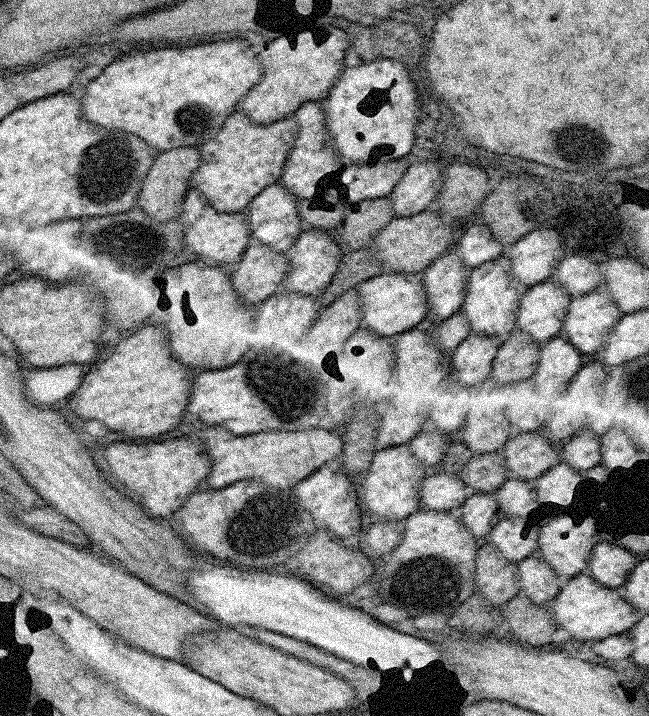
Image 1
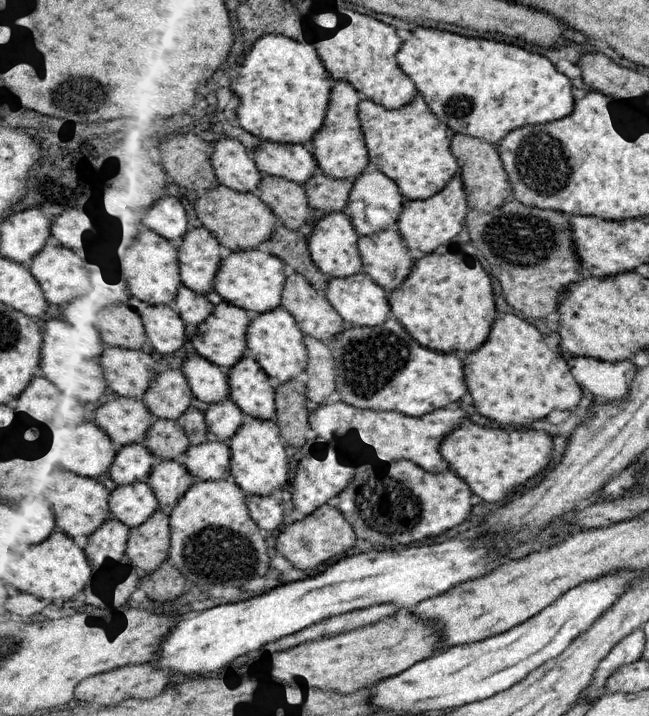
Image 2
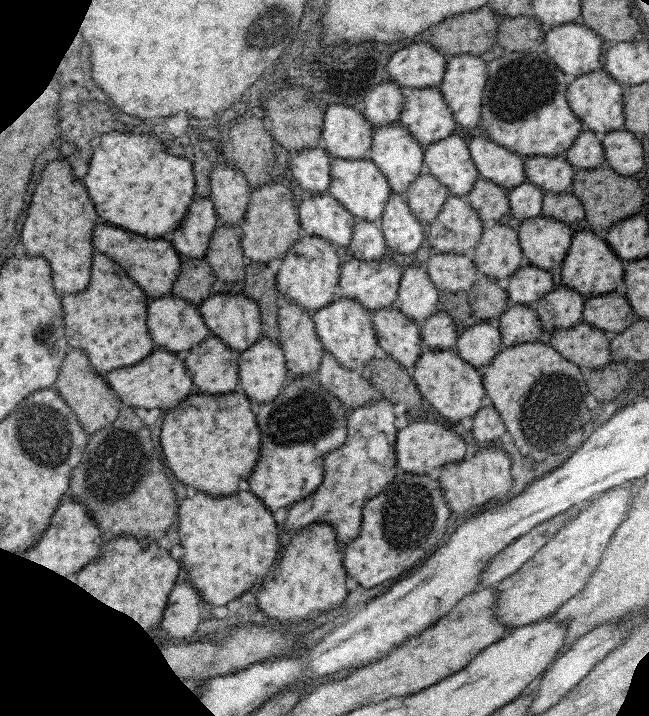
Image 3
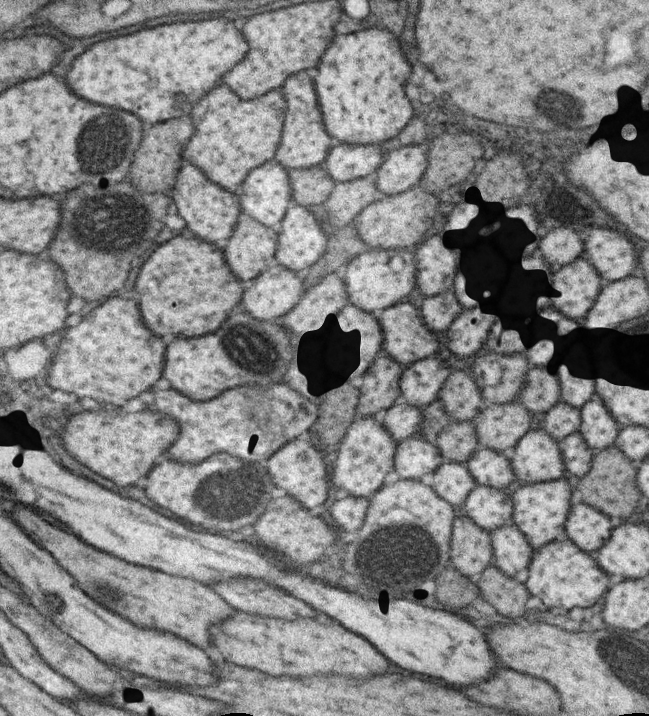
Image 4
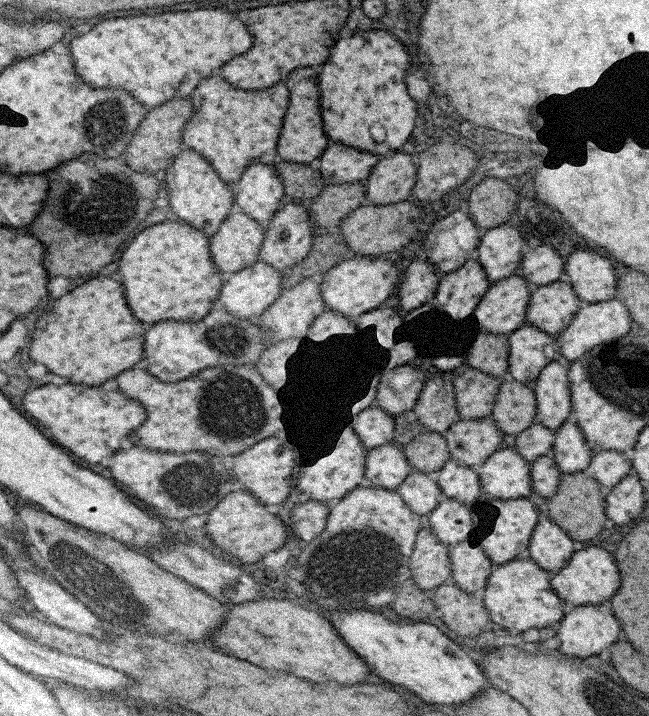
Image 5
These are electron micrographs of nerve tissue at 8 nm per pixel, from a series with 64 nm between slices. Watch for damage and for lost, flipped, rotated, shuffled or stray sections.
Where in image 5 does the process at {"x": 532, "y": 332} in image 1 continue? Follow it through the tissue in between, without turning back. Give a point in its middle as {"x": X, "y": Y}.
{"x": 501, "y": 311}

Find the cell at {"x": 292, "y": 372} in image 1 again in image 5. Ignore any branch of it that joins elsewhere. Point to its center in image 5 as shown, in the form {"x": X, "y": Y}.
{"x": 174, "y": 351}

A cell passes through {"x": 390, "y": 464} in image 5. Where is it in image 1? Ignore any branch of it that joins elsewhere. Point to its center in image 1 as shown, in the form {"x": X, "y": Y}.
{"x": 441, "y": 491}

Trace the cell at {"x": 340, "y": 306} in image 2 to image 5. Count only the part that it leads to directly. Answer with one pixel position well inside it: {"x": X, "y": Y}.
{"x": 248, "y": 294}

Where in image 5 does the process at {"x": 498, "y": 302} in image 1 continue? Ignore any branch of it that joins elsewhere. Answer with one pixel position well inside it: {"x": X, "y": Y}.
{"x": 457, "y": 295}

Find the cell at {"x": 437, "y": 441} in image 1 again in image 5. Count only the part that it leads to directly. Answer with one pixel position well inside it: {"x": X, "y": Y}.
{"x": 373, "y": 426}

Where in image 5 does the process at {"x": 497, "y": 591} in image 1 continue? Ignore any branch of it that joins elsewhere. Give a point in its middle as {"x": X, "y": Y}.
{"x": 429, "y": 562}

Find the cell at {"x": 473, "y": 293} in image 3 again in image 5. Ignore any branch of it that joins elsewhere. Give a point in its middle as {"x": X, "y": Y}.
{"x": 428, "y": 453}

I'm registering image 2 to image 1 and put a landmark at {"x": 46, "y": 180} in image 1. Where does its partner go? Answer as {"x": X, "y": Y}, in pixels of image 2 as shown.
{"x": 600, "y": 176}

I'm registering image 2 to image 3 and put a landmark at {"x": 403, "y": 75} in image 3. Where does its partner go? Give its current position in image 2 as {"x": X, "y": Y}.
{"x": 47, "y": 230}

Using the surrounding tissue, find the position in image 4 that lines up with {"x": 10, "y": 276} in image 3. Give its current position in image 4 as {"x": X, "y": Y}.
{"x": 221, "y": 26}

